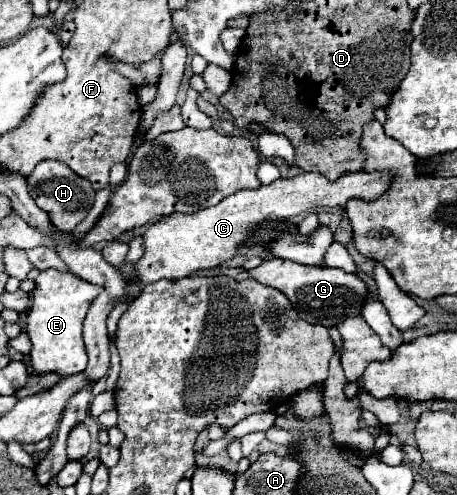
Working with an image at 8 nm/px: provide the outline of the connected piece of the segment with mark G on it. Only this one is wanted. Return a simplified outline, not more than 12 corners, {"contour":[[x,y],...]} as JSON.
{"contour":[[268,258],[238,280],[284,292],[298,316],[338,326],[366,300],[340,268]]}

